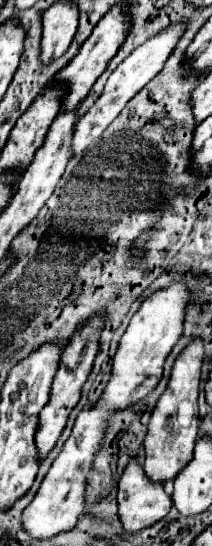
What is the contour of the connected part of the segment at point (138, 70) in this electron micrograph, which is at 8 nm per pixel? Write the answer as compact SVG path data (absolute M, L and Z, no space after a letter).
M182 19L178 23L172 23L168 25L164 31L160 31L158 35L154 35L152 39L148 39L146 43L142 43L138 49L134 49L118 67L116 71L110 75L106 87L104 87L104 93L100 95L100 99L92 105L92 109L80 117L80 121L76 123L76 133L74 133L74 139L72 139L72 147L74 147L74 153L82 153L94 139L98 139L102 135L102 131L118 117L118 113L126 107L126 103L142 89L146 87L158 73L160 69L164 67L166 59L172 55L174 47L178 45L180 37L184 35L188 27L188 21Z

